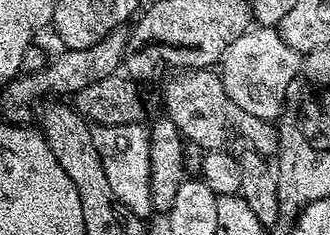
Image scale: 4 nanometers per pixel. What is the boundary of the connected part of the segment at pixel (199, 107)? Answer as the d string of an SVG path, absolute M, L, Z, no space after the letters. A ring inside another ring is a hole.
M215 68L186 69L171 75L164 85L164 109L168 112L167 120L177 126L185 142L193 141L200 151L224 149L231 133L241 133L249 141L247 144L264 158L271 158L277 152L277 126L242 111L242 107L226 95L224 81Z

